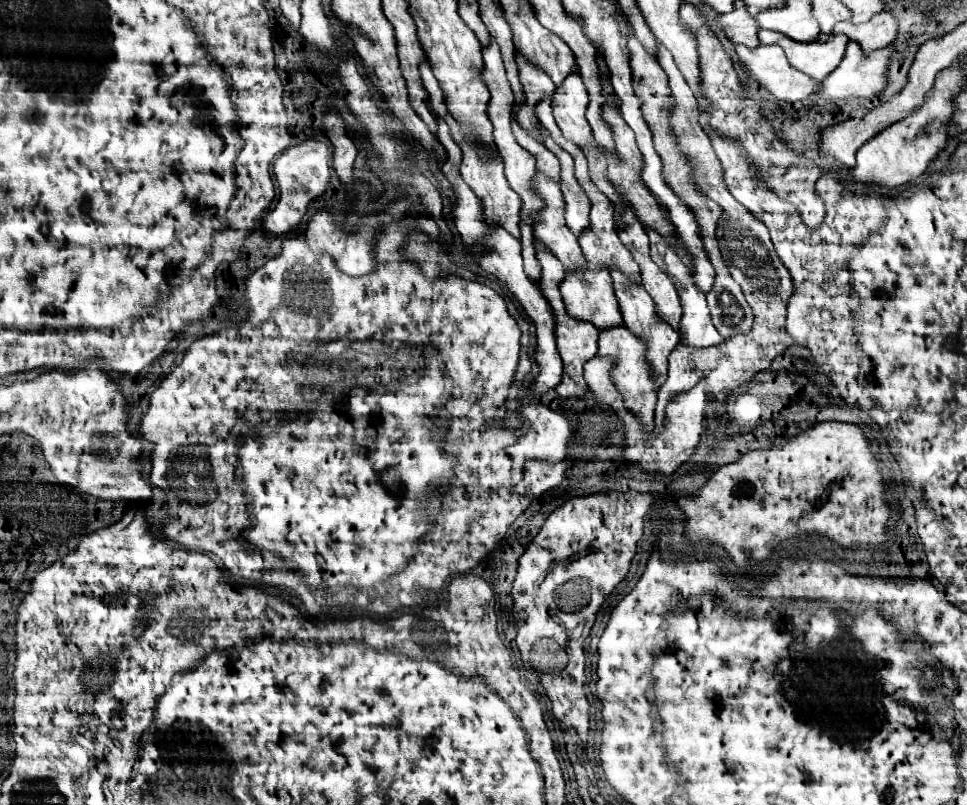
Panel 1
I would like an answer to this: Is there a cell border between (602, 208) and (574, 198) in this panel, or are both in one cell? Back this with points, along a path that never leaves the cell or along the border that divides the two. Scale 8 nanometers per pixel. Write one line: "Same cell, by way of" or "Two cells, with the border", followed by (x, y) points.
Two cells, with the border (574, 171), (580, 187), (583, 187), (588, 199), (591, 199), (592, 202), (590, 211), (591, 225), (584, 231)

